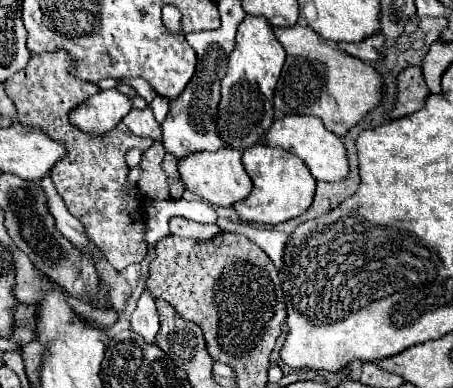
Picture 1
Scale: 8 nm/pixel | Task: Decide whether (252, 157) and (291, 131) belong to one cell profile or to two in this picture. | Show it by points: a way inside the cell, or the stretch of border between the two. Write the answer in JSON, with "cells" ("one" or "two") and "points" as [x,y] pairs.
{"cells":"two","points":[[261,142],[267,146],[282,148],[291,154],[297,155],[305,163],[305,166],[309,167],[316,181]]}

